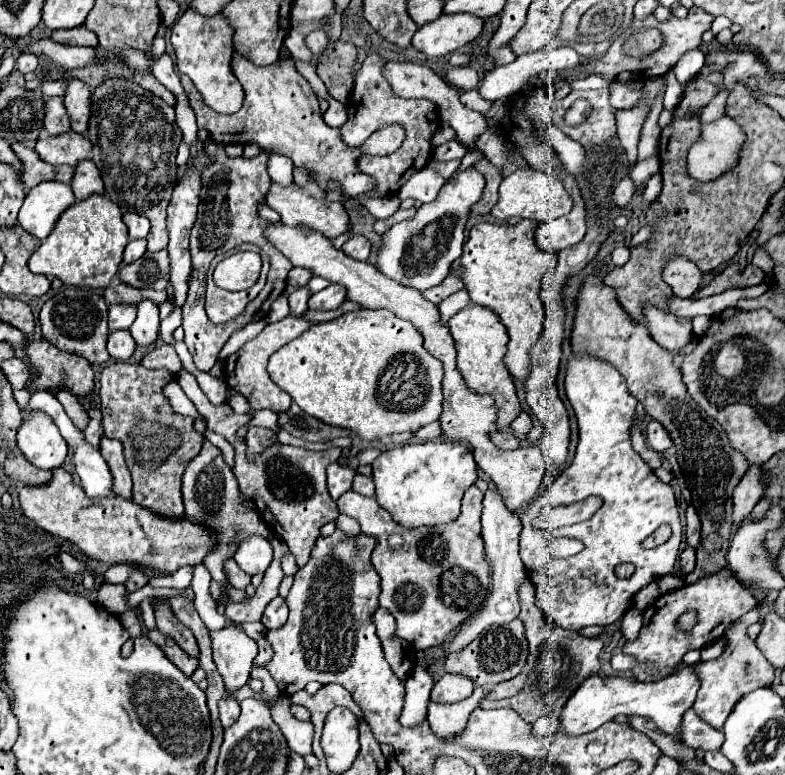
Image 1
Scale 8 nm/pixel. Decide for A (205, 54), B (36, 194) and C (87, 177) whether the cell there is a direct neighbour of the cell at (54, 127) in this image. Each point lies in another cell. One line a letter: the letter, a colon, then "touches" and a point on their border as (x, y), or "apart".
A: apart
B: apart
C: apart

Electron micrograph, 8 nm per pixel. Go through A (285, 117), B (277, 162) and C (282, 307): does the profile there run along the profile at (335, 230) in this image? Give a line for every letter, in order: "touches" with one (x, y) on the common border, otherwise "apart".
A: touches (318, 182)
B: touches (281, 183)
C: apart

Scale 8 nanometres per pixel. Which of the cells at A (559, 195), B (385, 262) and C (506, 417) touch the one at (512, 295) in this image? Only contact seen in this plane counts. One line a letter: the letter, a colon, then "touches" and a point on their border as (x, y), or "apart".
A: touches (530, 219)
B: touches (460, 255)
C: touches (506, 333)

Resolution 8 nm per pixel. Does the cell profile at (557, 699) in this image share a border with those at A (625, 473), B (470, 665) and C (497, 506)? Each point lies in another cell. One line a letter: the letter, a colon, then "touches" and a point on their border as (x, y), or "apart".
A: touches (543, 613)
B: touches (527, 640)
C: touches (519, 599)

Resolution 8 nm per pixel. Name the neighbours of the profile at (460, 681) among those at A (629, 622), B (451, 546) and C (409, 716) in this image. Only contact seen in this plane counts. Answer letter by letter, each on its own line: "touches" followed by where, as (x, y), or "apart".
A: apart
B: apart
C: touches (430, 691)

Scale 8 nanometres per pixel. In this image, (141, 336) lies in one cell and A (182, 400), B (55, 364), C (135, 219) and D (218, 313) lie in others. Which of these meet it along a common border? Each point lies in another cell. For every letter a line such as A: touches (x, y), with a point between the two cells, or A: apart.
A: apart
B: apart
C: apart
D: apart

